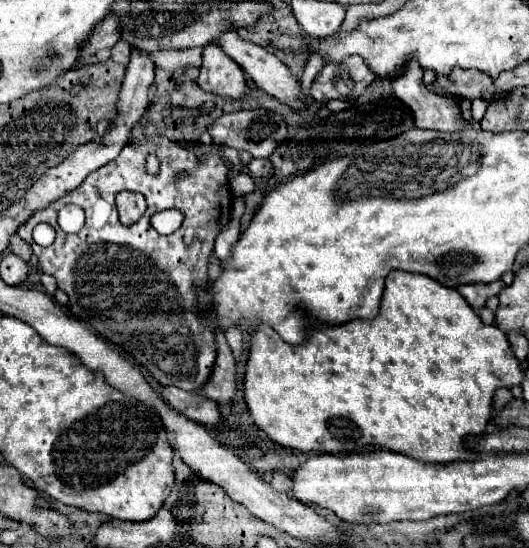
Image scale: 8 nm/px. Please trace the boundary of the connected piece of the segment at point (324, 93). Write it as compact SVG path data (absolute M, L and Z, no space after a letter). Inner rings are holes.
M346 56L342 62L328 62L310 86L310 96L318 102L358 96L376 80L362 56Z

